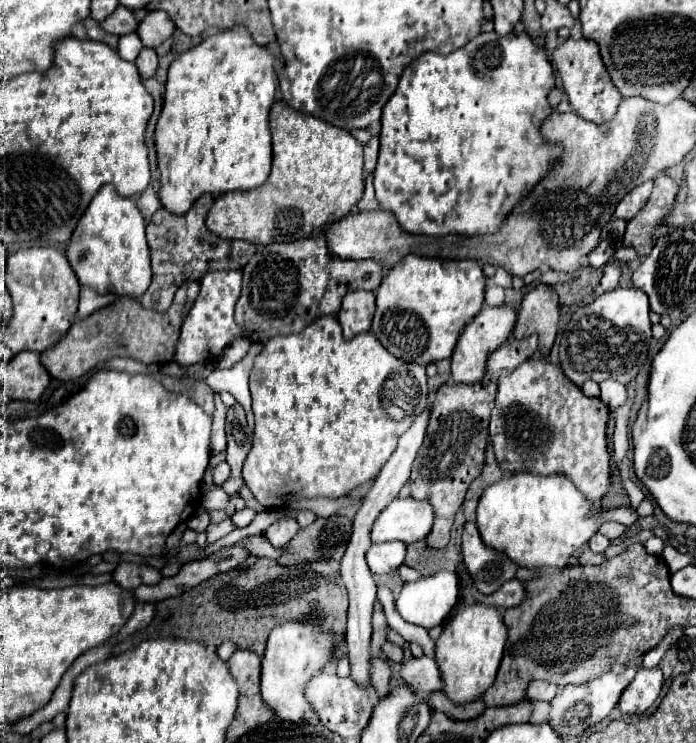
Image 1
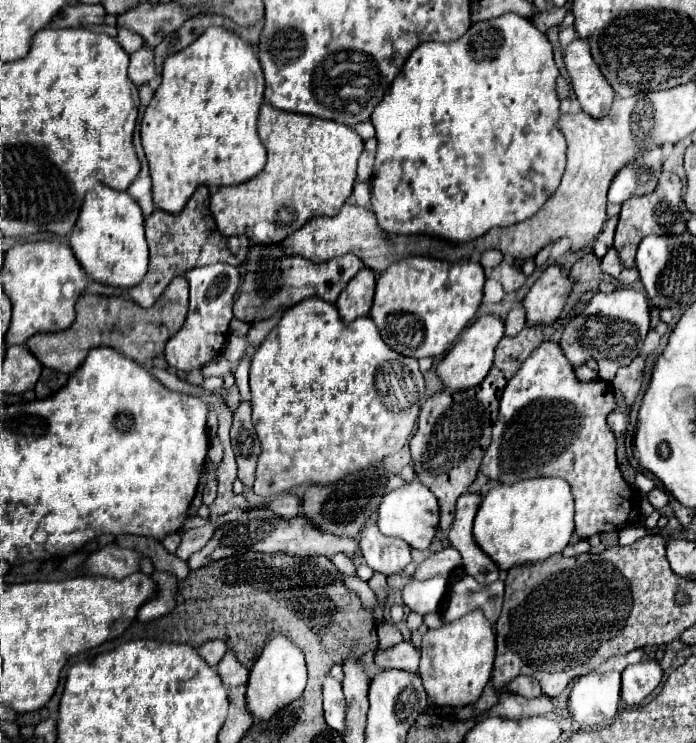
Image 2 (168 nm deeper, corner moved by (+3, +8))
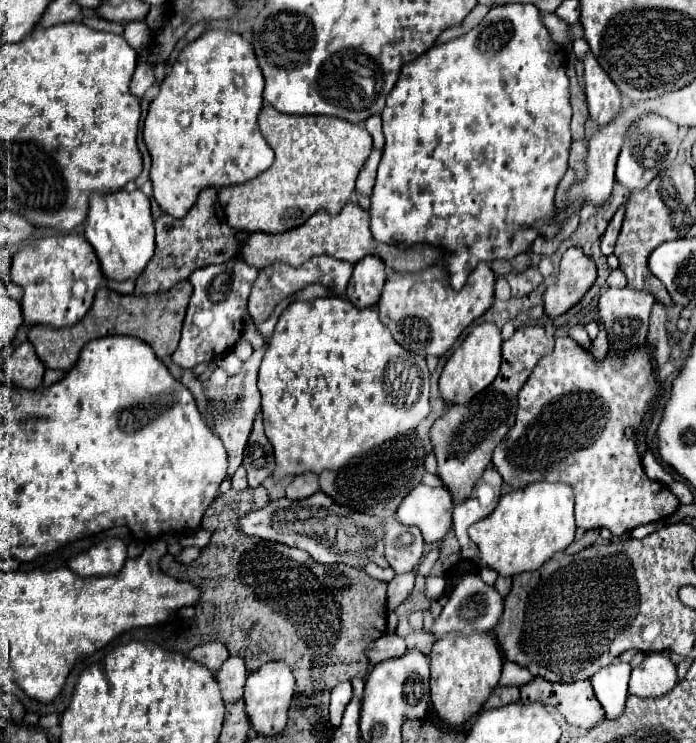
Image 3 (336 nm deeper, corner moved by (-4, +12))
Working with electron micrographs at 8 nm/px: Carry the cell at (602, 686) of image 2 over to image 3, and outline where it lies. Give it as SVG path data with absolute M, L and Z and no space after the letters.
M627 662L609 664L601 668L595 676L591 676L593 692L605 710L607 720L615 720L625 710L625 698L627 698L627 682L629 682L631 666Z

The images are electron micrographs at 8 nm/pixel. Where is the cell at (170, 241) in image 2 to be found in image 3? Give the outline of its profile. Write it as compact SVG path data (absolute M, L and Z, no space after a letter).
M205 188L201 190L197 202L187 212L185 218L177 220L169 214L161 214L155 220L155 256L143 270L143 274L135 280L135 296L147 296L169 290L173 284L187 280L189 274L197 268L209 264L221 264L233 260L241 252L241 242L237 240L237 232L227 226L225 212L217 202L217 190Z

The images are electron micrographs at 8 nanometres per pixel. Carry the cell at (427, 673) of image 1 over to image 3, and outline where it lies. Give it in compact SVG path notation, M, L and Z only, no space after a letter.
M385 634L381 636L379 640L373 642L373 646L367 650L369 654L369 660L373 664L379 664L379 662L385 662L385 660L391 660L391 658L399 658L407 652L407 644L401 636L397 634Z

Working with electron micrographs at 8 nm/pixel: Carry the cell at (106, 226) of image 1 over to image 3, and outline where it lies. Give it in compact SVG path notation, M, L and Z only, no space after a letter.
M139 188L115 190L115 192L107 192L107 194L93 192L91 200L89 200L89 216L87 216L87 224L85 224L85 238L93 246L105 278L117 280L117 282L135 280L143 272L143 268L147 266L147 262L151 260L151 256L155 252L155 230L153 230L149 198Z

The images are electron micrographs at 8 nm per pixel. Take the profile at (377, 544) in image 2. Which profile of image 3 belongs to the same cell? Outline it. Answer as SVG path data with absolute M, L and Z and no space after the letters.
M387 518L383 522L383 544L385 560L395 570L395 574L415 570L425 546L419 528L403 526L395 518Z

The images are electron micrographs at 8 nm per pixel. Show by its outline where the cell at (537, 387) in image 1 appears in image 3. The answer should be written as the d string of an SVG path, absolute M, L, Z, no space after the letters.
M569 336L557 338L557 340L555 340L553 352L551 352L547 358L539 360L539 364L533 368L531 376L527 378L527 382L525 382L523 388L519 390L519 408L517 408L515 424L511 426L511 430L507 432L507 436L503 438L503 442L495 448L495 452L493 452L493 466L495 466L495 470L501 474L503 482L507 482L507 484L513 486L513 488L523 488L523 486L527 486L527 484L531 484L531 482L539 482L539 480L547 480L547 482L567 482L567 484L571 484L573 490L575 490L575 520L577 520L577 526L583 528L583 530L601 530L601 528L607 528L607 530L611 530L611 534L621 536L621 534L625 534L625 532L629 532L629 530L633 530L633 528L637 528L637 526L641 526L641 524L657 522L657 520L661 520L661 518L673 514L673 512L677 510L679 502L677 502L677 498L669 492L667 486L663 486L661 482L653 482L653 480L647 478L647 474L645 474L643 468L641 468L639 454L637 454L637 450L635 450L635 440L627 440L627 438L625 438L625 428L633 428L633 430L635 430L635 428L641 424L643 414L647 412L647 406L649 406L651 400L655 398L657 390L659 390L659 388L657 388L657 382L655 382L655 376L653 376L651 356L645 352L643 346L637 348L635 352L631 352L631 354L625 354L623 358L619 358L619 356L613 356L613 358L611 358L611 356L607 356L601 364L597 364L597 362L591 358L591 354L589 354L585 348L581 348L575 340L571 340Z

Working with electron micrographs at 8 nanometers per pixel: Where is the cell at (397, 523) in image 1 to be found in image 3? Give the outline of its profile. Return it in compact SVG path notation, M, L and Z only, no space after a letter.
M417 484L399 504L395 518L401 524L417 526L425 544L437 544L451 528L451 514L453 502L445 486L431 488Z

